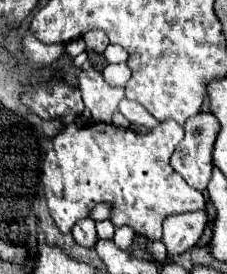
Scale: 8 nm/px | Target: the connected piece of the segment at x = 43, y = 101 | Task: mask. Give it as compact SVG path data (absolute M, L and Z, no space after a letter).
M62 70L54 72L50 80L24 84L20 102L32 114L40 116L42 120L58 118L62 122L62 130L56 136L48 138L48 140L52 140L52 148L46 152L44 162L42 162L42 174L44 174L42 184L44 184L44 196L48 202L50 216L54 218L56 226L64 234L68 234L78 220L86 218L90 214L90 210L102 202L112 204L112 224L114 226L132 226L138 234L144 234L150 240L162 238L162 222L166 216L176 214L176 212L190 212L190 210L206 208L204 194L190 188L180 174L172 172L170 156L172 156L176 144L180 144L180 140L184 138L184 126L180 126L176 120L164 120L146 134L134 132L130 128L112 126L112 124L100 124L100 122L88 124L88 126L78 126L76 116L82 114L84 102L82 102L78 86L70 86L64 82Z

